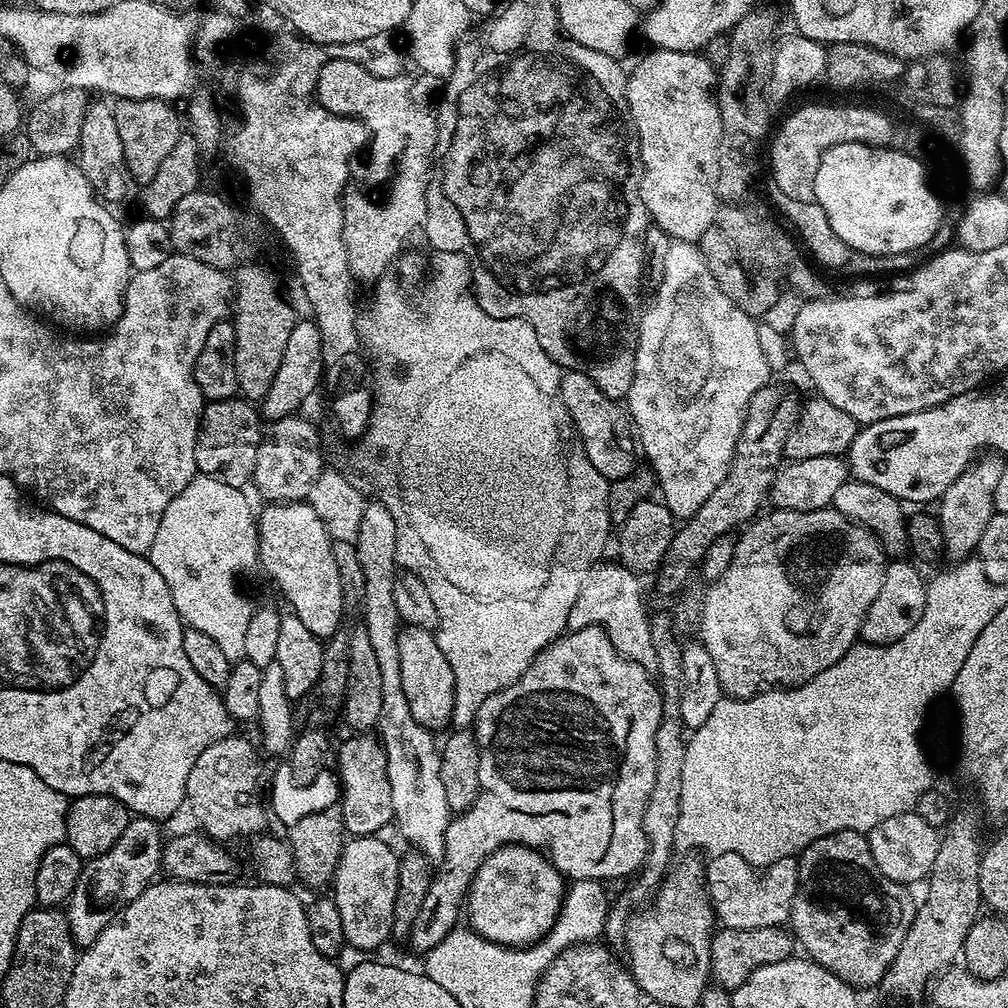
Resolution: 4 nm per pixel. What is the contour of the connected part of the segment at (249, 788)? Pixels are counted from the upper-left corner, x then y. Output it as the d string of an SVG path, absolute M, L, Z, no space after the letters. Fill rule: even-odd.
M236 739L216 740L210 746L206 746L206 750L198 754L194 770L190 770L188 779L187 807L192 807L197 822L202 826L200 828L216 842L228 842L226 840L232 840L235 836L252 838L265 831L266 800L263 795L260 797L260 760L256 757L250 741Z

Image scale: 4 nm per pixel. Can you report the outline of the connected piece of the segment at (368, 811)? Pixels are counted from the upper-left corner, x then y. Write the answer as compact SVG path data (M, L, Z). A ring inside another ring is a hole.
M352 734L338 748L338 769L344 797L340 800L338 815L342 828L349 837L375 836L393 823L390 779L387 778L387 758L381 741L372 734Z

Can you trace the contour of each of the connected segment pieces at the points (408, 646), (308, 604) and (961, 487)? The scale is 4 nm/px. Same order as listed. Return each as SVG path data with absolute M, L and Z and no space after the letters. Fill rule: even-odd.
M404 626L397 634L398 665L401 667L402 691L406 694L410 711L422 726L437 730L452 719L454 706L454 670L446 662L441 641L432 637L426 628Z
M272 502L259 509L258 527L259 567L264 567L265 574L288 599L291 615L297 616L317 640L327 641L342 628L346 609L337 563L331 550L333 537L322 518L307 502Z
M977 459L969 464L967 470L940 497L938 519L944 539L944 550L947 559L952 559L952 562L967 560L977 551L979 540L994 513L994 490L1004 467L1001 461Z

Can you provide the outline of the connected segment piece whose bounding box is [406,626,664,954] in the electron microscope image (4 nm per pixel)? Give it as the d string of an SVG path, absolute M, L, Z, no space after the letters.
M600 626L569 631L559 640L553 640L547 648L542 649L534 658L532 665L510 686L498 690L498 694L490 694L490 698L486 698L486 702L482 702L476 715L476 724L479 727L475 729L476 738L480 745L478 782L481 789L471 808L467 812L453 815L446 826L445 852L438 861L440 869L437 872L435 869L434 879L431 881L425 901L422 903L421 913L414 920L412 932L406 939L408 944L412 943L414 951L420 952L419 954L426 954L431 948L438 946L438 942L442 942L442 938L446 938L446 934L450 934L453 928L457 927L456 915L459 912L461 915L466 893L476 871L480 869L480 864L489 854L503 848L505 844L525 844L528 848L545 853L547 859L552 861L552 865L558 869L561 876L572 882L577 880L609 882L608 880L616 880L619 876L629 875L628 877L631 877L643 865L644 855L648 852L648 837L644 834L644 811L646 810L646 802L650 798L650 789L654 786L654 774L656 773L654 738L658 734L658 726L664 713L664 701L662 692L656 689L656 684L648 677L647 670L638 661L627 660L626 657L619 656L607 634L609 635Z

